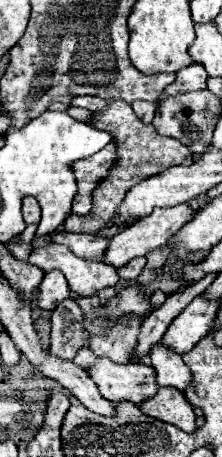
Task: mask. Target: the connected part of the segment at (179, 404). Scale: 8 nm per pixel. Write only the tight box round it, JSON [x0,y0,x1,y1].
[140,386,196,432]

